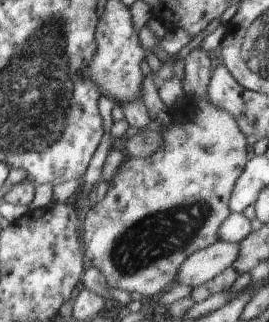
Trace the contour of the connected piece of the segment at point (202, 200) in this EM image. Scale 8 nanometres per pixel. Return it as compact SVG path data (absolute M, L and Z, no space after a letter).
M200 46L195 48L185 58L184 78L182 78L182 90L184 91L185 104L181 104L174 109L170 109L169 113L173 114L170 123L164 128L158 127L162 136L162 145L146 158L130 158L126 157L124 161L118 167L114 177L109 181L109 188L104 195L103 199L100 199L96 205L93 205L88 211L85 220L81 223L80 240L82 241L83 255L87 264L94 265L96 269L100 269L100 273L106 278L107 284L110 287L116 287L128 291L128 293L140 293L146 295L146 297L158 298L166 290L170 289L173 285L176 285L176 277L178 277L178 271L180 271L180 265L184 263L188 257L194 255L196 251L200 251L214 242L220 240L220 227L222 223L228 219L230 214L229 201L232 195L232 190L238 177L242 175L242 170L249 160L246 150L246 137L232 113L220 109L220 107L214 107L208 99L208 84L210 83L212 58L208 52L204 49L200 49Z

